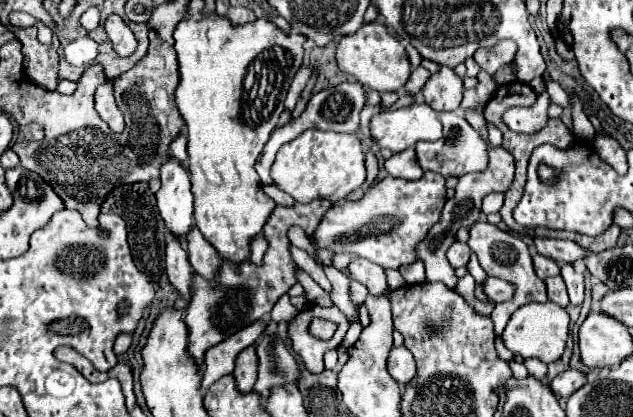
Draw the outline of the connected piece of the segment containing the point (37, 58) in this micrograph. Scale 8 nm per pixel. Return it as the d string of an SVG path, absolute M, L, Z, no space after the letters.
M36 26L24 28L24 34L16 34L16 40L22 42L22 54L24 54L24 74L30 82L34 82L40 88L56 90L60 78L58 78L58 50L59 39L53 34L52 44L44 45L36 38Z

